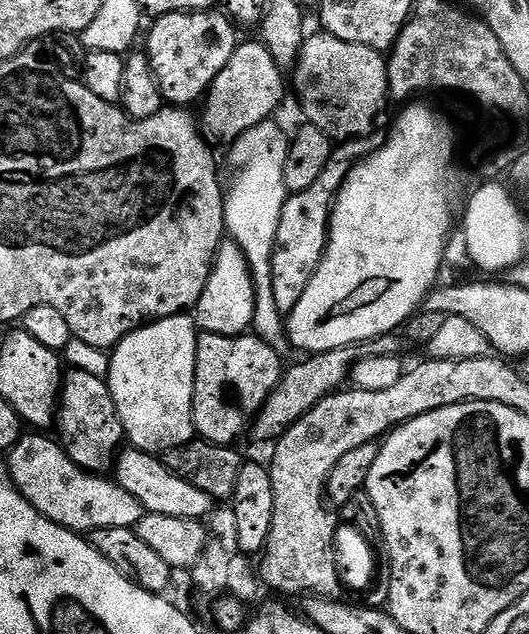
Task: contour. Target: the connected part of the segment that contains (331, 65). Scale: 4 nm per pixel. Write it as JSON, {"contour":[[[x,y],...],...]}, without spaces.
{"contour":[[[325,32],[311,33],[302,43],[298,63],[292,71],[292,90],[298,93],[298,102],[306,113],[305,121],[322,130],[331,140],[353,140],[369,134],[378,121],[378,113],[386,106],[386,96],[391,93],[387,59],[383,51],[364,48],[364,44],[348,44]]]}

